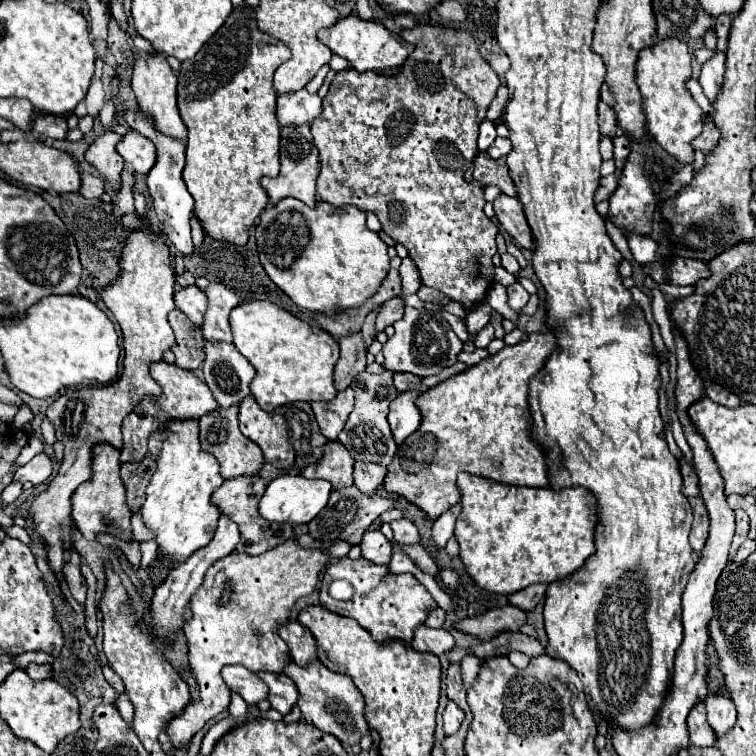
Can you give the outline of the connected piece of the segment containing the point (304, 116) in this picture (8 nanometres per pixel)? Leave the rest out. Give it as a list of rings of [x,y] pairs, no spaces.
[[[305,88],[299,92],[287,92],[277,98],[279,126],[303,126],[321,116],[321,98],[309,94]]]

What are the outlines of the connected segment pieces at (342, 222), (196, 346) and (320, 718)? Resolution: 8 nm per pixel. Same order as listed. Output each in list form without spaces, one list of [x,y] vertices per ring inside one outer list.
[[[283,198],[271,210],[265,210],[257,224],[259,260],[269,278],[301,308],[321,314],[339,314],[349,308],[363,306],[389,274],[387,244],[365,224],[365,212],[355,206],[333,206],[319,200],[315,208],[305,206],[297,198]]]
[[[177,308],[169,314],[169,324],[175,332],[175,364],[183,370],[197,370],[205,360],[203,346],[207,342],[201,328],[193,326],[193,322],[189,322],[189,318]]]
[[[291,662],[285,668],[285,674],[297,684],[297,690],[299,690],[297,706],[309,724],[317,726],[321,732],[337,736],[345,748],[347,746],[357,748],[359,740],[371,734],[371,728],[365,720],[365,700],[357,692],[357,686],[349,676],[331,672],[321,662],[309,664],[307,668],[301,668],[295,662]]]

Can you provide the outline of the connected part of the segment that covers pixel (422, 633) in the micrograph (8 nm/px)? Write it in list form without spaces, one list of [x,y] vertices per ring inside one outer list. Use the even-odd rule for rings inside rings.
[[[419,626],[417,634],[413,636],[411,646],[417,652],[431,652],[435,656],[441,656],[441,654],[447,654],[449,650],[453,650],[455,642],[453,642],[453,636],[443,628],[433,630],[433,628],[427,628],[427,626]]]

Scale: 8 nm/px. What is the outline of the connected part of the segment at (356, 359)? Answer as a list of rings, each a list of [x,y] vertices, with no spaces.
[[[361,334],[341,338],[339,346],[341,346],[341,358],[335,366],[335,388],[341,392],[349,388],[355,374],[365,370],[365,346]]]

